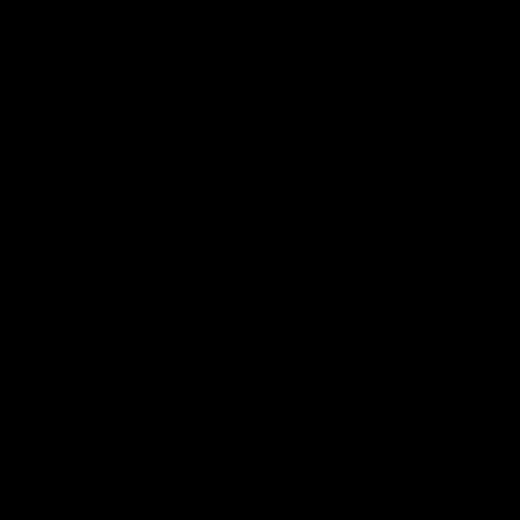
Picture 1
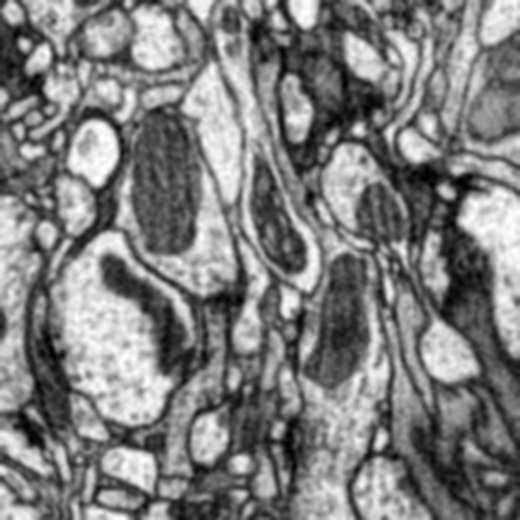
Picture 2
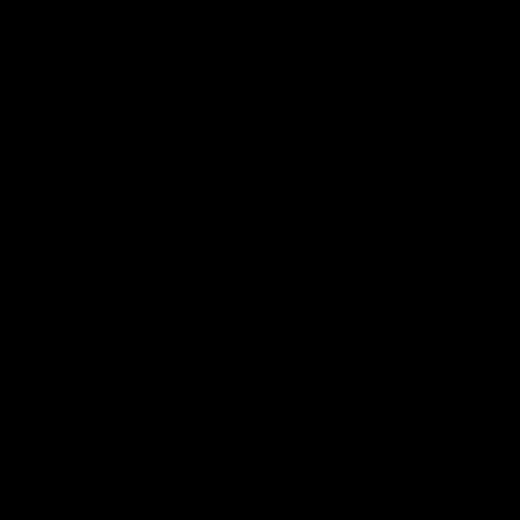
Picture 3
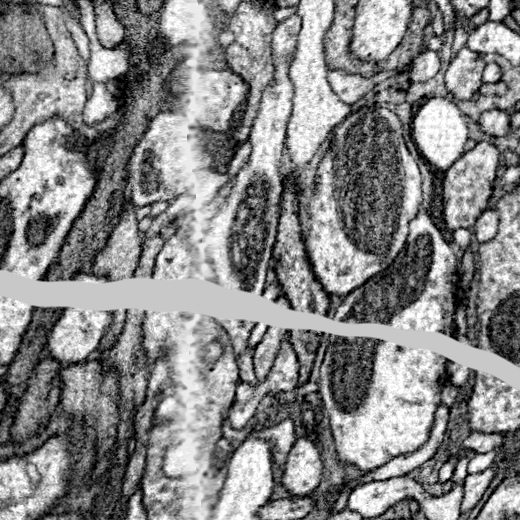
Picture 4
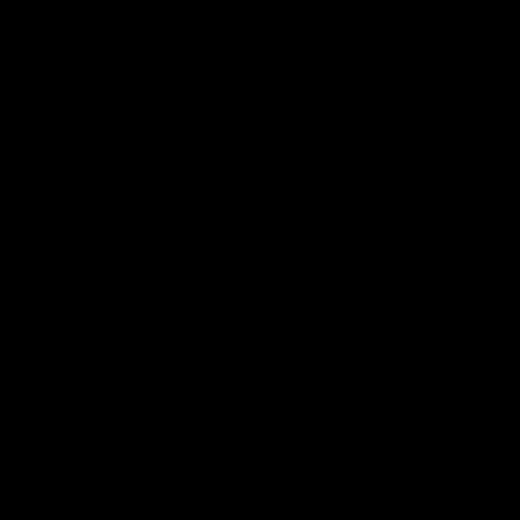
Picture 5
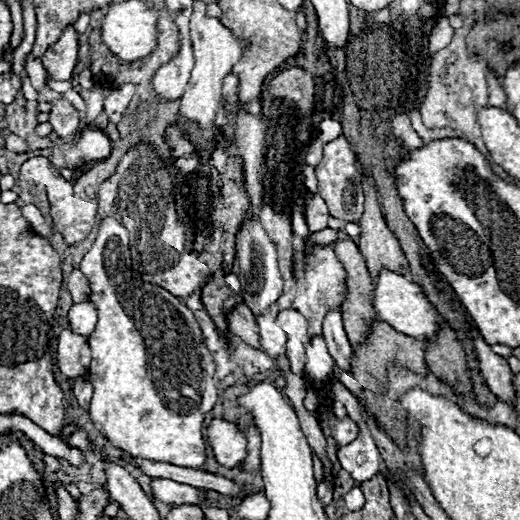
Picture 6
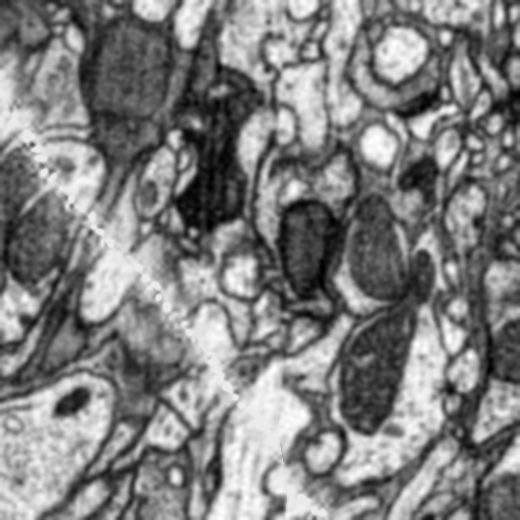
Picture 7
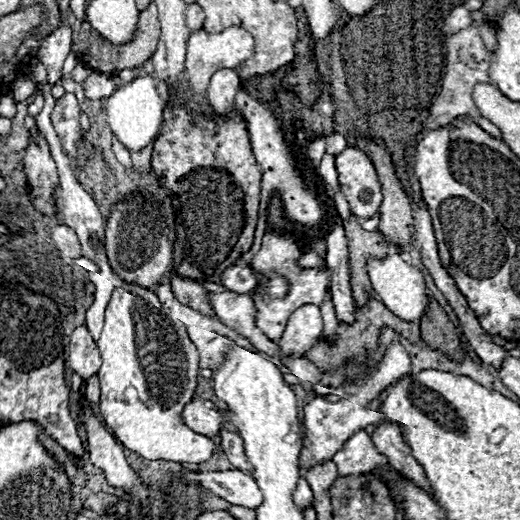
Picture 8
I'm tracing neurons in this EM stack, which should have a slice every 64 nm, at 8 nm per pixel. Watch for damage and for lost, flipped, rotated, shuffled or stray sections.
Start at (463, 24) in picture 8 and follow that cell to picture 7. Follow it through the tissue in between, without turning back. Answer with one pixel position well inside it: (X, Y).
(73, 37)

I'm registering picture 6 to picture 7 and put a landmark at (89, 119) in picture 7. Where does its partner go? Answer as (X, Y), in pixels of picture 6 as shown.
(422, 117)

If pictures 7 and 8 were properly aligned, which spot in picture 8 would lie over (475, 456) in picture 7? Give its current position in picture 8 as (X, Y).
(65, 459)

